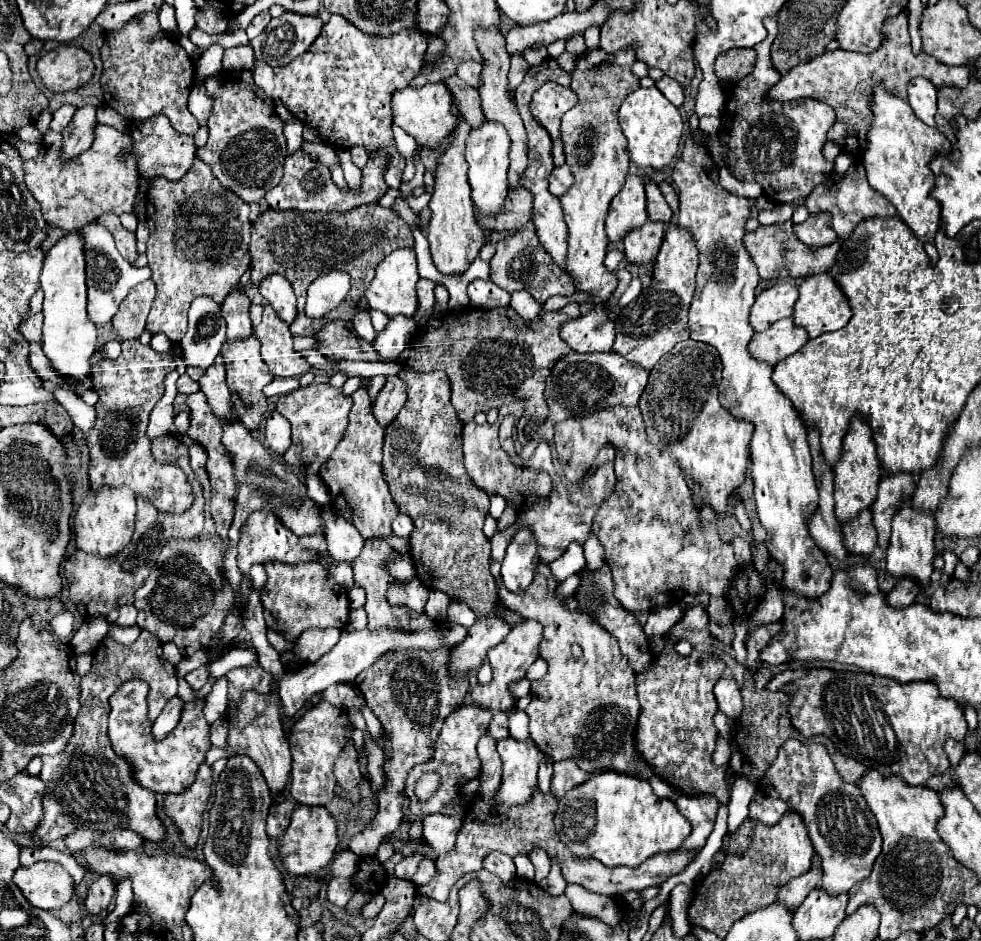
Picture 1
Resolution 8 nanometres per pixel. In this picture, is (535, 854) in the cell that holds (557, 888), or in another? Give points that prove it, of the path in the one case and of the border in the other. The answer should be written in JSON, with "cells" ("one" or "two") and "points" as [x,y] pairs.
{"cells":"two","points":[[539,884],[544,879],[546,879],[546,877],[548,877],[551,869],[551,862],[553,860]]}

